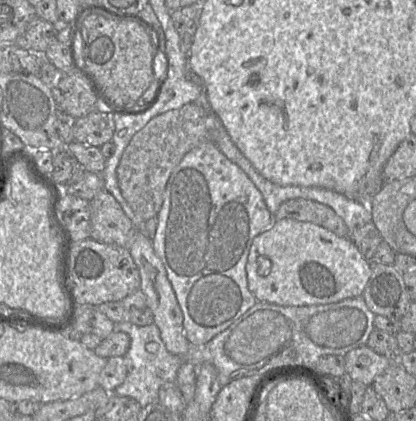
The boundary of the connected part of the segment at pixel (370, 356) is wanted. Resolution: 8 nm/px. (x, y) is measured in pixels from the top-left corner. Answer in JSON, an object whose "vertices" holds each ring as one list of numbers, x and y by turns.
{"vertices":[[360,346,344,355,345,374,350,381,371,386,373,381,392,363,368,346]]}

